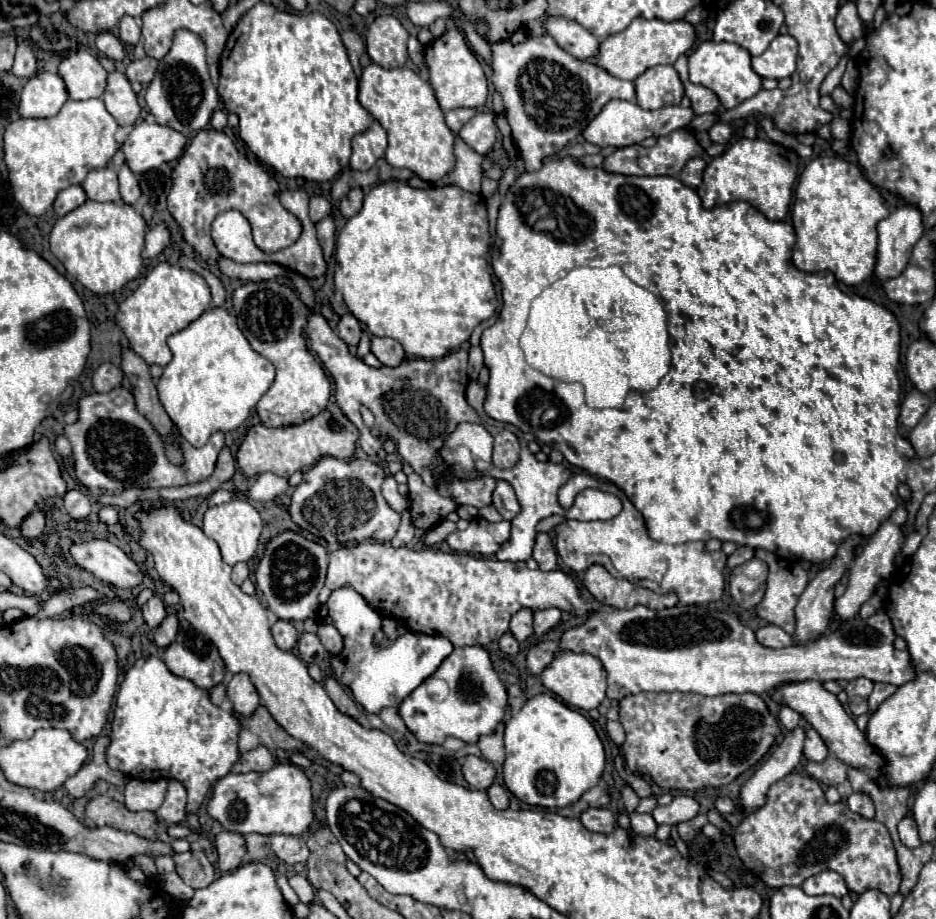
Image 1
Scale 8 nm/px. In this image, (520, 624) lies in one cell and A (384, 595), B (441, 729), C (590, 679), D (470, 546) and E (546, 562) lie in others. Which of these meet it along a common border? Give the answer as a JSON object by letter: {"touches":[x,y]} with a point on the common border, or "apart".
{"A":{"touches":[517,612]},"B":"apart","C":"apart","D":"apart","E":"apart"}

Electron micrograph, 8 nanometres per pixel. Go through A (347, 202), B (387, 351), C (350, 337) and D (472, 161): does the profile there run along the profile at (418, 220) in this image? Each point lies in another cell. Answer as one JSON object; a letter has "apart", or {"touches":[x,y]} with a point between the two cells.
{"A":{"touches":[361,206]},"B":{"touches":[391,338]},"C":{"touches":[355,317]},"D":{"touches":[461,188]}}

